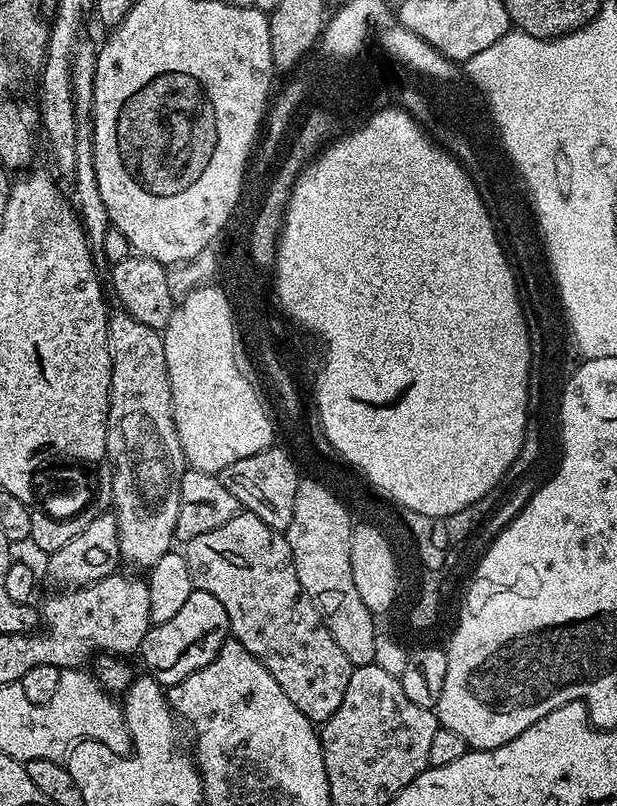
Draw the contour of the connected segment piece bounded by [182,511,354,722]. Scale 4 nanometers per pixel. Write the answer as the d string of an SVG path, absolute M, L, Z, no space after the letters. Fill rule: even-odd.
M241 511L226 526L187 541L182 551L186 566L190 566L193 589L214 594L226 606L234 639L242 642L274 674L274 682L286 690L286 698L302 710L307 720L329 720L334 710L342 706L354 666L342 654L338 642L334 642L318 610L302 590L287 535L266 526L254 513Z

